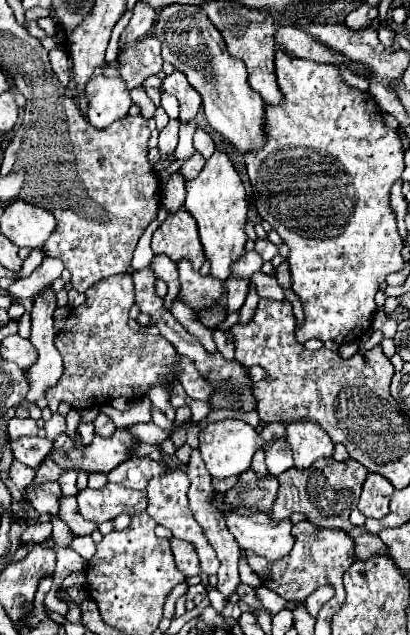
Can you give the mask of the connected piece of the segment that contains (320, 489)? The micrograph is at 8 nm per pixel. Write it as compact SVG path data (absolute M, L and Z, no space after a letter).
M321 459L321 461L315 461L309 469L291 467L283 475L277 475L279 493L277 493L277 499L273 501L271 511L267 511L267 515L271 519L287 519L291 513L299 511L299 513L305 513L307 521L311 521L313 525L321 529L345 531L355 541L355 547L353 547L355 561L367 561L373 555L389 557L389 549L385 549L379 535L365 535L365 527L353 527L349 523L349 513L351 509L357 507L365 473L367 469L353 459L349 459L347 463L337 463L335 459Z

